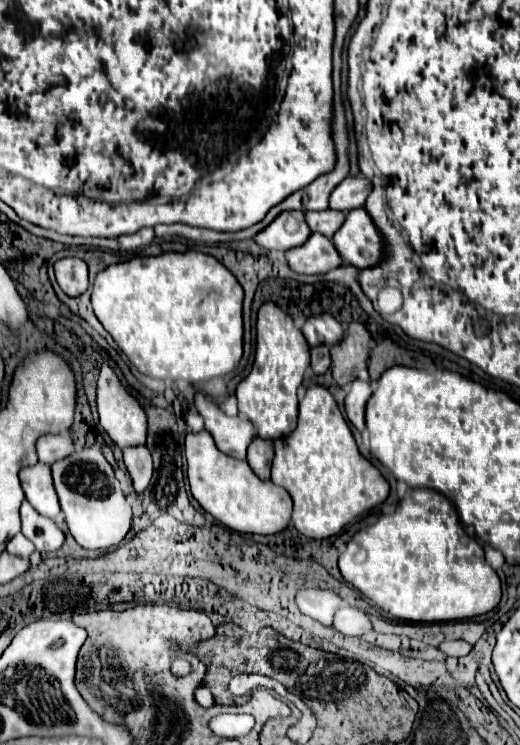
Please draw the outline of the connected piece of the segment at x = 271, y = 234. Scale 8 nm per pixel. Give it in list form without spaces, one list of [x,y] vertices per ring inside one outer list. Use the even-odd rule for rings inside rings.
[[[302,210],[282,212],[270,226],[266,226],[258,236],[254,236],[256,244],[266,250],[292,250],[302,246],[310,238],[312,230],[306,224]]]

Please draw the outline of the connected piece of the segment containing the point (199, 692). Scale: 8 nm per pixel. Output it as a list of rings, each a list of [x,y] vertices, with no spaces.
[[[198,686],[196,692],[194,692],[194,696],[196,696],[196,702],[202,708],[212,708],[214,706],[214,698],[212,698],[212,694],[210,694],[210,690],[206,686]]]

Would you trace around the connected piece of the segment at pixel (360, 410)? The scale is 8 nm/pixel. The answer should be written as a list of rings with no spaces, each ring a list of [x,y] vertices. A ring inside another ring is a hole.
[[[354,380],[352,386],[350,386],[350,392],[346,394],[346,400],[344,400],[348,420],[350,420],[360,432],[366,430],[364,410],[366,410],[366,402],[368,402],[370,396],[372,396],[370,384],[364,382],[364,380]]]

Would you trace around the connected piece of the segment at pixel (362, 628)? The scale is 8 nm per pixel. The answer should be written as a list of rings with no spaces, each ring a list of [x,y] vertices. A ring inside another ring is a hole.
[[[342,606],[338,616],[334,616],[334,628],[346,636],[362,636],[372,630],[372,622],[366,612],[352,606]]]

